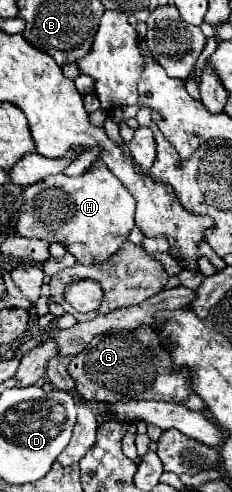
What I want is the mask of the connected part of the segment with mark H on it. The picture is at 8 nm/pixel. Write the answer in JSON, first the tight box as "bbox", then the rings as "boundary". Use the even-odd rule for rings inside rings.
{"bbox":[16,160,136,264],"boundary":[[[94,160],[92,166],[76,178],[66,174],[46,176],[36,184],[26,186],[22,198],[24,204],[16,220],[18,236],[32,238],[34,228],[40,230],[40,224],[48,224],[50,240],[64,244],[78,262],[92,264],[106,260],[106,256],[112,256],[122,246],[134,226],[136,200],[102,160]]]}

